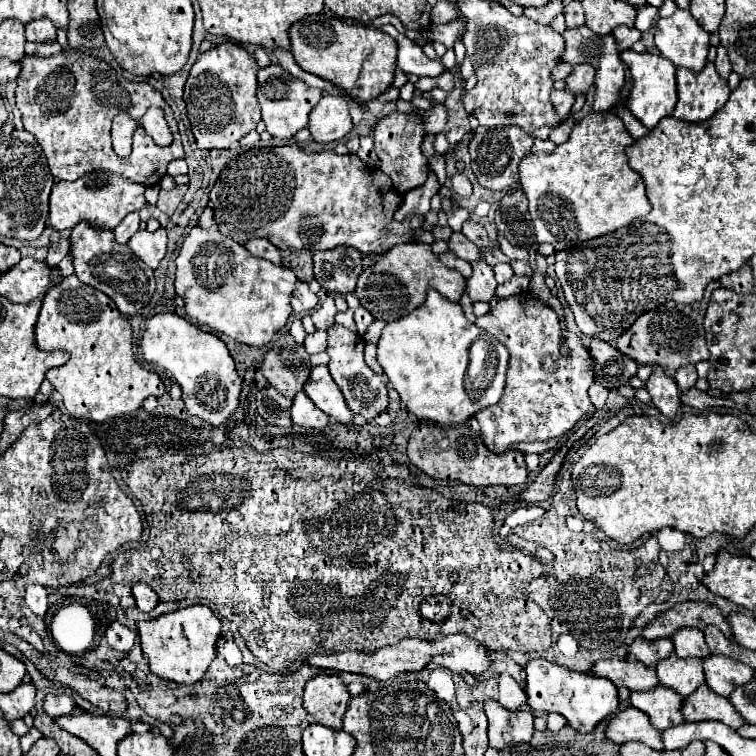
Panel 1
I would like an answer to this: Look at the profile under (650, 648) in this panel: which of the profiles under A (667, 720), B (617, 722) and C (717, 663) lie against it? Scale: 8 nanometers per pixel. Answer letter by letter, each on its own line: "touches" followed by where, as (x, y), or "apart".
A: apart
B: apart
C: apart

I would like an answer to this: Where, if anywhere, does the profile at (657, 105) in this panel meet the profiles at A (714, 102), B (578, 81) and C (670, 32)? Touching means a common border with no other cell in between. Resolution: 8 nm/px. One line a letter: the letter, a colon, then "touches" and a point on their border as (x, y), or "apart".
A: touches (676, 90)
B: apart
C: touches (668, 59)

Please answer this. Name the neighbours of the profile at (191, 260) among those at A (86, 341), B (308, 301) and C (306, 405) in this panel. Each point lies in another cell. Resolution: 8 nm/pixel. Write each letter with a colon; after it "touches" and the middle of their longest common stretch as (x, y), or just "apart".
A: apart
B: touches (291, 297)
C: apart

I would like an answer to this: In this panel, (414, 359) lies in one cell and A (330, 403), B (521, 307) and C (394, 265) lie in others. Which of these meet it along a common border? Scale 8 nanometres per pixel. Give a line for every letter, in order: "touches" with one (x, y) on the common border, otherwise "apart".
A: apart
B: touches (506, 368)
C: touches (423, 301)

